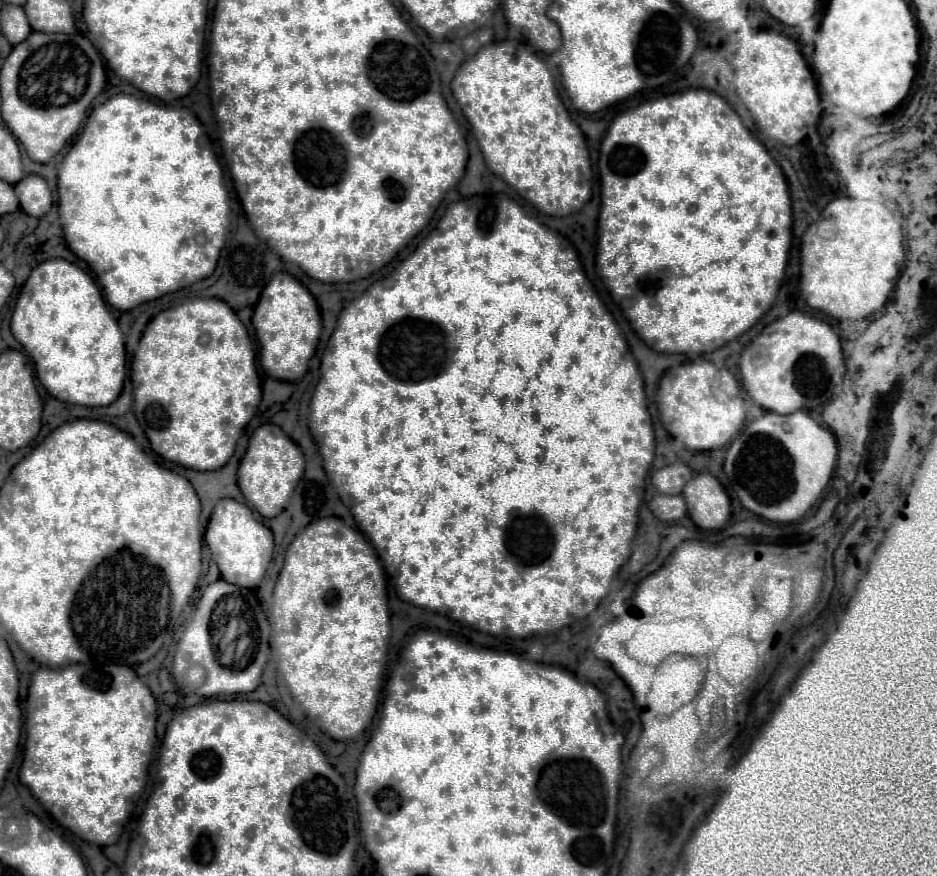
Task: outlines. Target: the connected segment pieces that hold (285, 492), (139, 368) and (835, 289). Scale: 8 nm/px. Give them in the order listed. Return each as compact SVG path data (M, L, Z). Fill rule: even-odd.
M263 424L253 432L247 452L239 464L239 474L237 474L239 488L247 498L247 502L261 516L273 518L285 508L299 478L303 476L303 470L305 470L305 458L301 448L289 436L285 436L285 432L279 426Z
M199 298L193 299L191 302L185 302L177 308L169 308L159 312L147 326L147 330L143 332L141 340L139 340L139 348L135 352L133 364L131 364L131 380L133 380L133 408L137 414L137 420L141 424L141 428L145 430L151 448L157 454L163 454L163 458L177 462L181 466L193 468L193 470L219 470L221 466L225 466L229 462L229 458L235 452L235 444L239 440L239 436L243 434L243 428L247 426L247 422L253 418L259 402L261 402L261 382L259 382L259 374L256 367L257 351L253 342L247 333L247 328L243 326L243 322L239 320L239 316L229 308L227 302L223 302L219 298Z
M835 198L825 206L821 220L809 226L803 240L805 244L801 248L801 292L811 308L823 310L833 318L861 320L887 302L903 268L905 250L901 224L883 204L875 200Z

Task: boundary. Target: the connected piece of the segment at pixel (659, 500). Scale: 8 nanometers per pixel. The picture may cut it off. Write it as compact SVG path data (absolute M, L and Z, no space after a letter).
M657 494L651 502L649 502L651 512L663 520L663 522L673 522L679 520L687 514L687 506L683 496L669 496L669 494Z

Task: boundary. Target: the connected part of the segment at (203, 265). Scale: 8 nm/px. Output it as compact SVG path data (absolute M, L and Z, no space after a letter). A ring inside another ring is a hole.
M117 94L117 96L109 98L105 104L97 106L97 108L91 112L91 116L87 118L87 124L85 124L83 132L79 134L77 142L75 142L75 144L73 144L73 148L65 154L65 158L63 158L61 166L59 166L59 176L57 176L57 178L59 178L59 180L57 180L57 186L59 186L59 200L61 200L61 216L63 216L63 232L65 232L65 240L67 240L69 248L71 248L71 250L73 250L73 252L81 258L81 260L85 260L92 271L97 275L99 282L101 282L101 286L103 286L105 299L109 302L109 304L111 304L111 306L113 306L113 308L117 308L117 310L131 310L131 308L135 308L135 306L139 306L139 304L143 304L143 302L149 302L149 300L161 298L161 296L165 296L165 294L169 294L169 292L175 292L175 290L187 288L187 286L191 286L193 282L199 282L199 280L207 278L207 276L215 270L219 258L219 252L221 252L221 248L224 247L226 242L227 228L229 228L231 219L228 204L228 192L225 190L223 170L221 170L219 160L217 160L217 158L215 158L215 154L213 154L211 140L208 140L209 138L207 138L207 140L202 140L204 139L202 138L204 133L203 126L201 126L199 120L197 120L195 115L186 107L173 105L173 108L169 108L169 106L159 106L159 104L153 104L153 102L149 102L149 100L135 98L135 96L131 96L131 94Z

